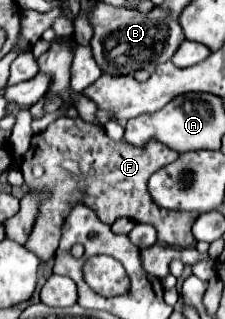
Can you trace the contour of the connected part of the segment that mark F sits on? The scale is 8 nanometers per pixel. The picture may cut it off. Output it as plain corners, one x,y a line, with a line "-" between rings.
58,117
54,123
48,125
46,131
36,133
32,137
32,147
24,155
22,167
20,167
22,173
24,173
26,185
32,191
42,191
42,187
46,187
50,191
50,199
46,199
46,203
42,203
42,207
38,207
38,219
34,221
34,231
30,233
30,239
26,241
26,249
34,251
42,265
48,259
52,259
56,255
56,249
58,249
62,221
66,219
66,213
70,213
70,209
78,203
94,209
102,223
112,225
120,217
126,217
126,219
132,219
132,221
138,221
138,223
150,223
150,225
156,227
158,241
162,245
192,247
194,245
192,223
200,213
196,213
196,211
166,211
166,209
158,207
148,193
150,175
156,173
160,167
176,161
176,159
178,159
178,153
170,147
164,147
158,141
148,141
144,147
132,147
126,141
112,141
106,133
102,135
102,131
96,125
90,125
90,123
82,121
80,117
76,117
76,119

